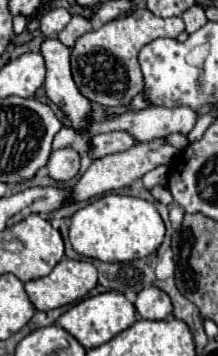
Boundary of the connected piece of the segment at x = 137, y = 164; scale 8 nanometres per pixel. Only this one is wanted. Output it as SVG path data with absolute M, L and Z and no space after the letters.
M164 137L148 141L148 143L138 143L134 147L130 147L124 153L114 153L114 155L106 155L96 159L90 169L82 175L82 179L72 187L72 195L74 201L86 201L90 197L98 197L102 193L110 193L110 191L118 191L128 187L132 181L140 179L144 173L148 173L150 169L158 167L158 165L172 165L176 157L176 147L172 147Z

